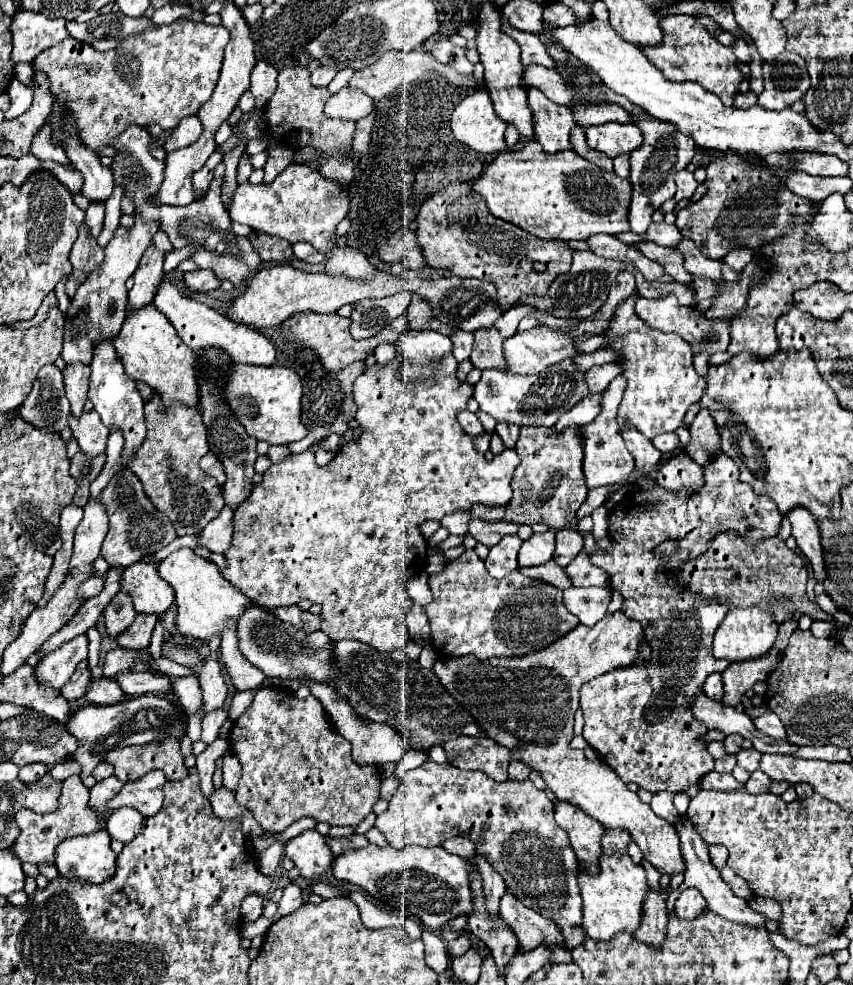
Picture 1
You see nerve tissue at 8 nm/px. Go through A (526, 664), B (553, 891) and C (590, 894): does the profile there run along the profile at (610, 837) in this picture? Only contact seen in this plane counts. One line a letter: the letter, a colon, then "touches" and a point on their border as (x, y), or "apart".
A: touches (621, 828)
B: apart
C: touches (613, 853)

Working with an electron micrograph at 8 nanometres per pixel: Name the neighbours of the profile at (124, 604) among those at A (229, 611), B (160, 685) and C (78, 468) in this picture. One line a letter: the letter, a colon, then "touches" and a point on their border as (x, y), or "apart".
A: apart
B: apart
C: apart

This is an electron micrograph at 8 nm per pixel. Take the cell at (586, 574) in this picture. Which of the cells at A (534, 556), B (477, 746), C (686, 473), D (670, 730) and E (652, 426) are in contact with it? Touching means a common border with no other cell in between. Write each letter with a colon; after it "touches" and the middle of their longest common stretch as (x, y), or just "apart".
A: apart
B: apart
C: apart
D: touches (599, 567)
E: apart

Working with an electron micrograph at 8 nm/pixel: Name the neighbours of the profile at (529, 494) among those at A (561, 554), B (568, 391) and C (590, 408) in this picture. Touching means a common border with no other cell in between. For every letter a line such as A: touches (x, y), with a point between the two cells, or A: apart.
A: touches (566, 527)
B: touches (536, 425)
C: touches (564, 428)

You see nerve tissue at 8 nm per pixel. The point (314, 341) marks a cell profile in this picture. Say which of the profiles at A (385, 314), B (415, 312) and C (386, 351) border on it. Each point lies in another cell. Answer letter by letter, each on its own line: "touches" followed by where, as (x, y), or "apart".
A: touches (373, 335)
B: touches (408, 320)
C: touches (383, 342)

